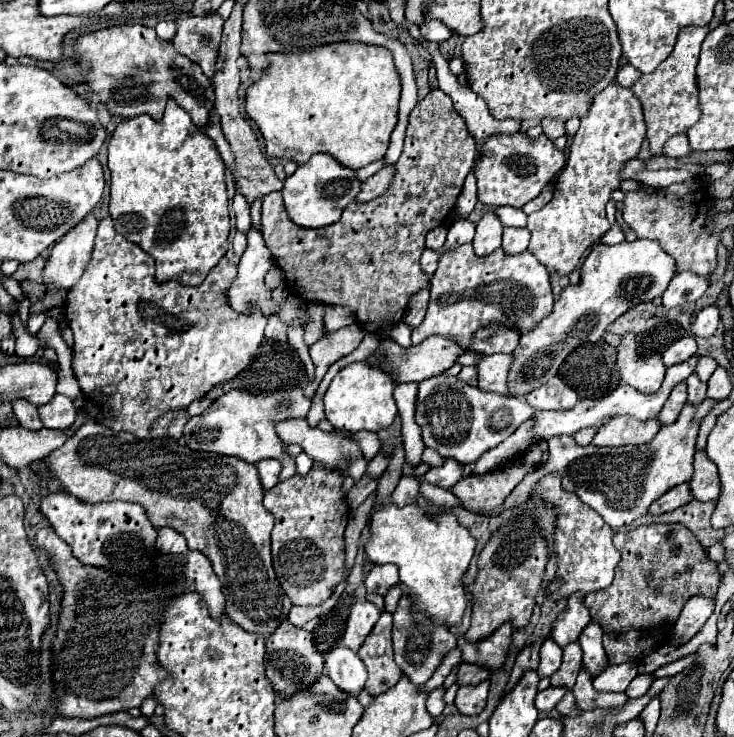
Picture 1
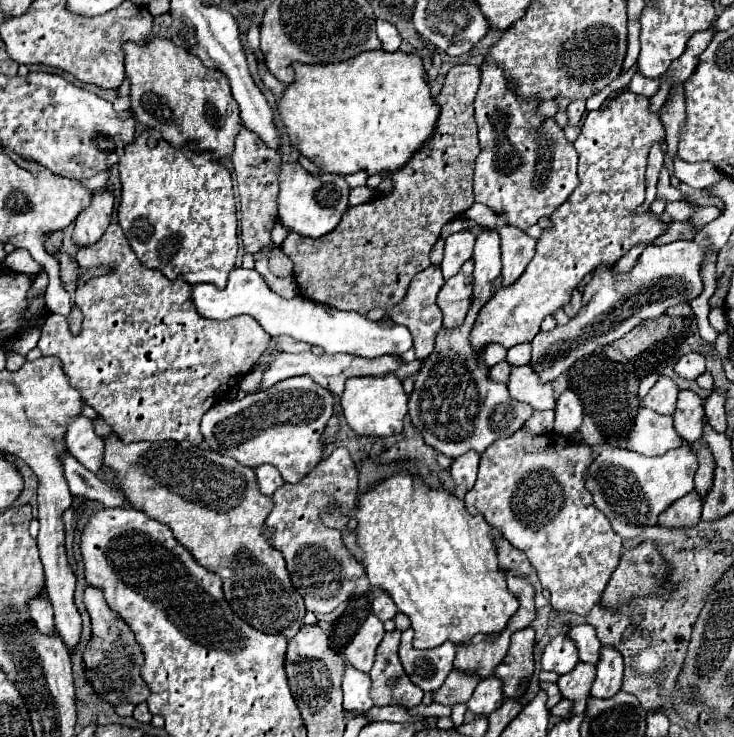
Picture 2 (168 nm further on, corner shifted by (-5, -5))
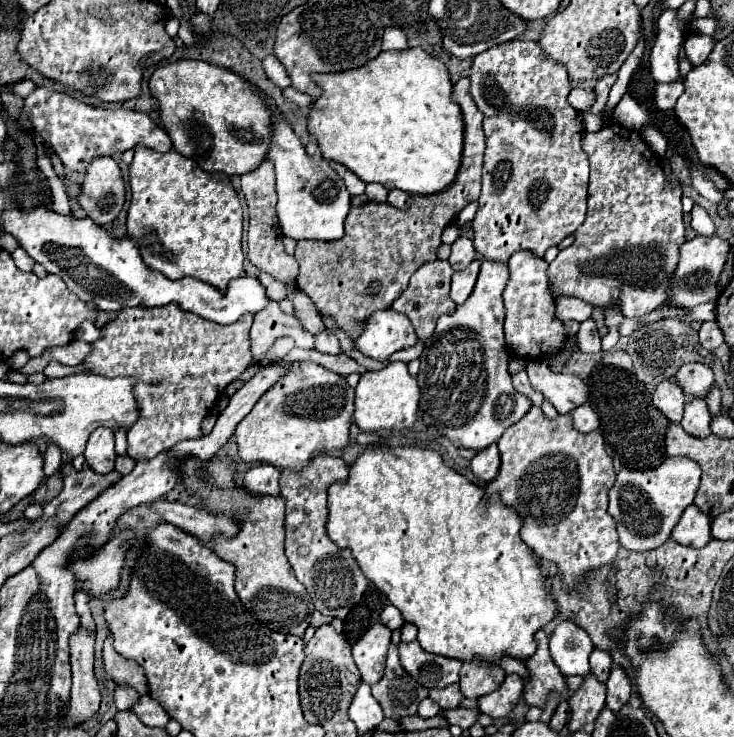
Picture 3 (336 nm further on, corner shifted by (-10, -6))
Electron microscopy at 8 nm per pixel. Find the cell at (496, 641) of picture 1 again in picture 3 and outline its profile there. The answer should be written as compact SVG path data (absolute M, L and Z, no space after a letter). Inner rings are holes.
M538 631L534 635L538 649L534 655L530 655L524 663L524 667L528 669L528 677L524 679L524 701L528 705L534 707L542 707L542 703L546 703L546 695L550 691L558 691L562 695L564 701L568 701L570 693L568 687L564 683L562 673L558 671L558 667L554 667L550 655L548 655L548 637L544 631Z

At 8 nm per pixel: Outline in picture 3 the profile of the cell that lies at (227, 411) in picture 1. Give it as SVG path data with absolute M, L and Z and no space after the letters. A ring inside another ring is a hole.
M302 361L292 365L290 373L260 397L254 409L238 423L232 439L238 443L242 461L300 471L314 457L348 447L352 411L354 389L348 387L346 377L316 363Z

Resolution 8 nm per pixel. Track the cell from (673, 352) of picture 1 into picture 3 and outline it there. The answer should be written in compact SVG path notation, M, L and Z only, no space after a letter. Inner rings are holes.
M686 363L678 369L676 381L684 393L692 397L704 397L710 385L714 385L714 373L704 363Z

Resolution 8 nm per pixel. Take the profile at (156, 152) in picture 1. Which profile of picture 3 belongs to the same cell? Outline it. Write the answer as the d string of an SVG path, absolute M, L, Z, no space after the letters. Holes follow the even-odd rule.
M134 147L134 161L130 163L130 189L132 201L128 209L128 235L136 243L144 263L168 279L200 279L220 291L226 291L228 281L240 277L242 273L242 205L236 189L228 175L208 173L200 169L192 159L182 157L178 151L170 149L166 153L156 153L146 147Z

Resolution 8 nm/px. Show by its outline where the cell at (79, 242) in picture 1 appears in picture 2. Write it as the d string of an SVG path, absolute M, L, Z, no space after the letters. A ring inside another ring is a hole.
M107 188L101 192L93 192L93 202L85 210L81 210L81 214L75 220L73 230L75 246L95 244L103 236L103 230L109 226L111 212L113 212L113 194Z

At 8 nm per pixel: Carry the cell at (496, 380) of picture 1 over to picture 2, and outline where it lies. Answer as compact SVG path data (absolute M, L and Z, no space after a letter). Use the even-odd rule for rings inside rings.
M529 366L513 368L507 388L515 400L527 402L533 410L555 410L557 396L553 392L553 384L541 382Z

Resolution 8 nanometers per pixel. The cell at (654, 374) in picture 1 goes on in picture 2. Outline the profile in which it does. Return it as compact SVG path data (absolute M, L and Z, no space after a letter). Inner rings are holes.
M663 376L659 378L659 382L649 390L649 394L645 396L643 404L659 414L673 414L675 412L675 404L677 404L677 394L679 394L679 388L677 384Z

